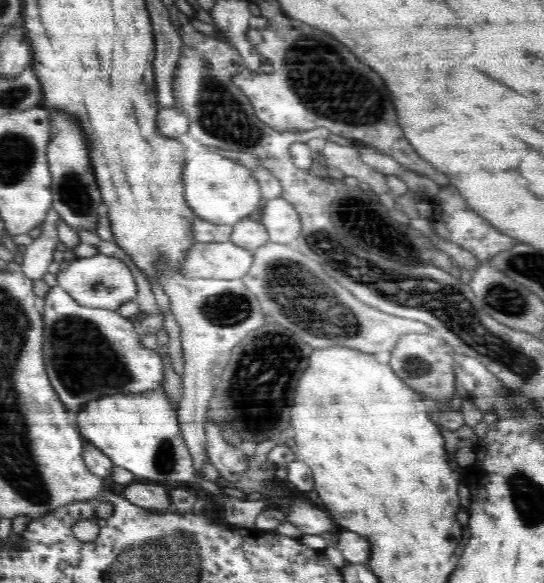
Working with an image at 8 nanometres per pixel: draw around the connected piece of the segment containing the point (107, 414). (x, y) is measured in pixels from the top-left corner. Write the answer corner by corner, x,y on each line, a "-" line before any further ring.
162,388
146,391
146,393
104,395
92,403
86,403
84,411
80,411
76,417
78,417
80,435
88,442
96,443
96,447
100,447
100,451
104,451
104,455
108,455
116,465
128,468
128,471
131,471
138,480
152,483
157,481
188,481
198,483
198,487
203,486
204,491
212,496
224,495
215,482
198,476
191,451
188,450
182,432
180,432
177,410
174,409
170,398
167,397

